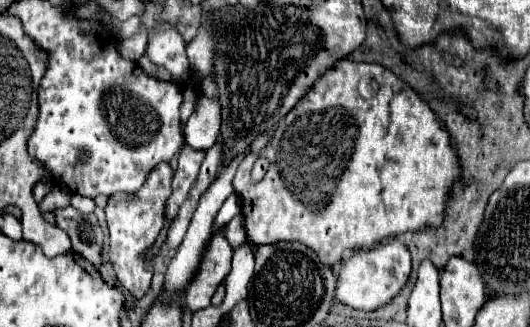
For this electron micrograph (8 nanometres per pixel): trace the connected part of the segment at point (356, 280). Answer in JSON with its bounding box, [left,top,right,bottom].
[336,240,410,310]

